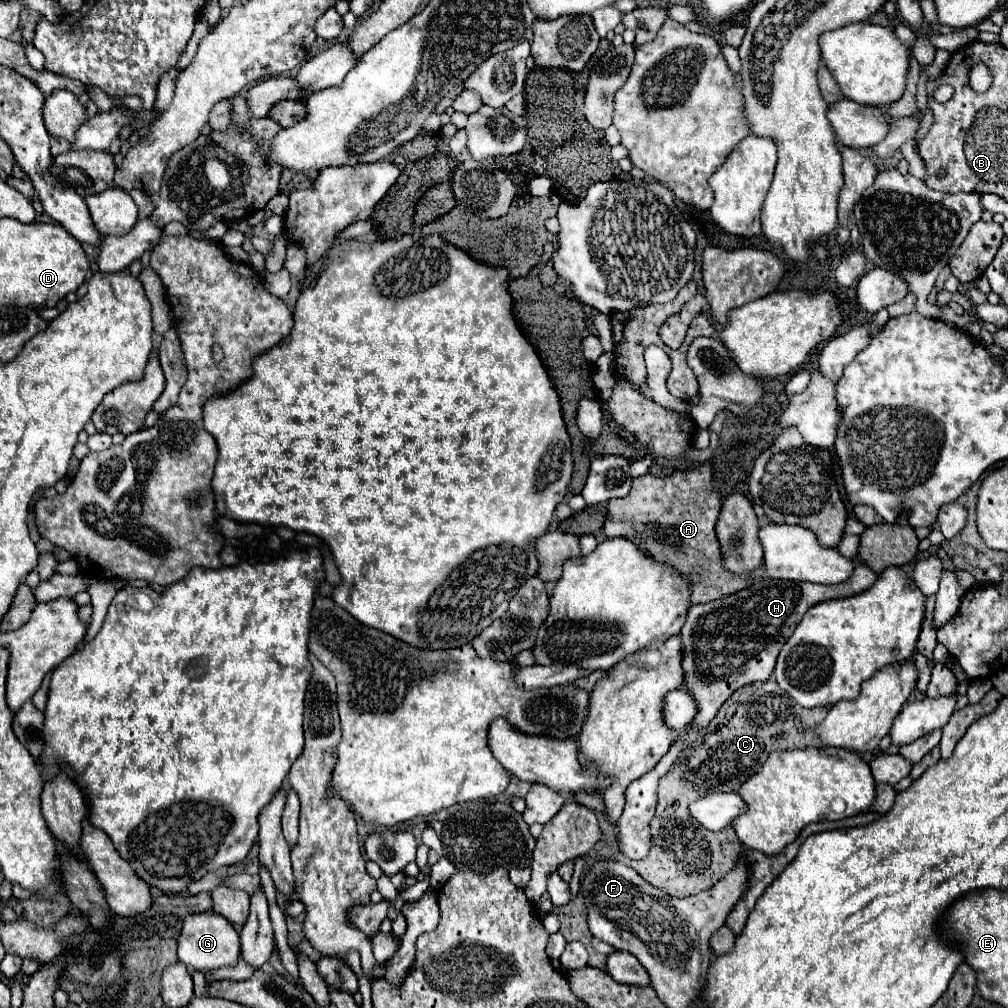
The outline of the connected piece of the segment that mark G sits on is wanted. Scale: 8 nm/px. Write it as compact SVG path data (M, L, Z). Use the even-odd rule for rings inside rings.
M212 911L190 915L184 921L182 933L178 937L178 961L184 963L190 971L216 971L220 967L234 967L240 959L240 937L236 929L222 917Z

